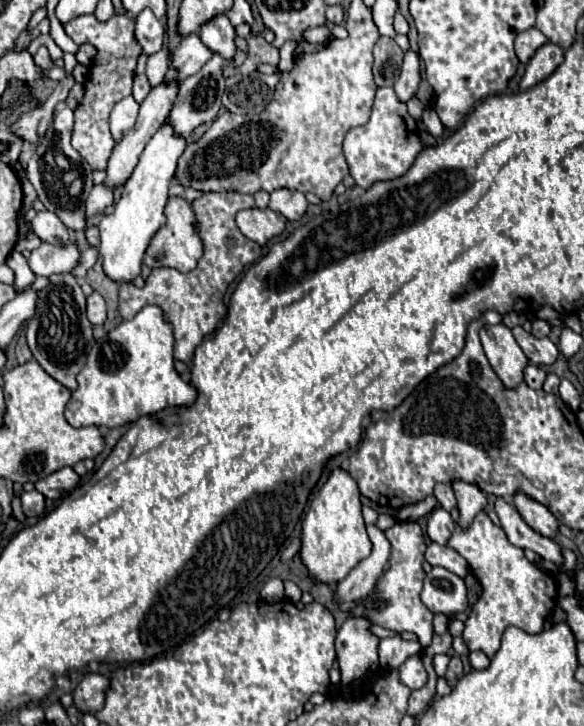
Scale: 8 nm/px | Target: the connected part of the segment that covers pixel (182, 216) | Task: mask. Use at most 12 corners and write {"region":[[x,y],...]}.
{"region":[[170,198],[166,224],[144,254],[148,268],[190,272],[202,258],[194,212]]}

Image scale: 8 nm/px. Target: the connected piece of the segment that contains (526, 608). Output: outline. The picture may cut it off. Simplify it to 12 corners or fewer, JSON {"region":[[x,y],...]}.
{"region":[[480,512],[448,546],[482,584],[470,652],[492,658],[508,626],[540,634],[556,580]]}

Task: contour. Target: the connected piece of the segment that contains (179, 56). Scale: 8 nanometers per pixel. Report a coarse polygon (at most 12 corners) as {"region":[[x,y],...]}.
{"region":[[198,34],[184,38],[172,54],[166,84],[184,82],[210,58]]}

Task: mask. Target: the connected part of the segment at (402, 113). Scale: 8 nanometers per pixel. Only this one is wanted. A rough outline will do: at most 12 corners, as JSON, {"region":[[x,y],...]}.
{"region":[[392,88],[344,140],[360,188],[400,178],[424,144]]}

